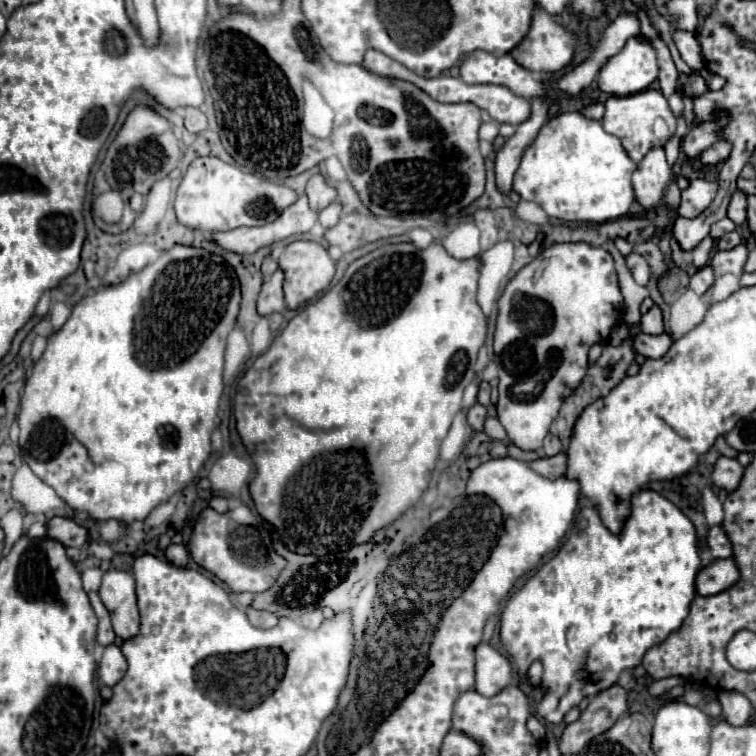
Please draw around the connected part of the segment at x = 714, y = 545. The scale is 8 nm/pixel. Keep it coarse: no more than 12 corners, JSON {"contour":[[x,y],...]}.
{"contour":[[723,526],[709,530],[707,544],[713,558],[733,554]]}

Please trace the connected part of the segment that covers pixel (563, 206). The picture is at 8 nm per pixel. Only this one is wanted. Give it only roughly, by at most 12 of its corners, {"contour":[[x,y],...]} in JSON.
{"contour":[[581,112],[547,120],[513,190],[603,224],[635,202],[621,140]]}

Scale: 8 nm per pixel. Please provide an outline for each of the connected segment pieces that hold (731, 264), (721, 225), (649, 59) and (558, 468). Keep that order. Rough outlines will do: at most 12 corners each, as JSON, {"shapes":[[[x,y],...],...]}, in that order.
{"shapes":[[[747,246],[719,250],[711,268],[719,274],[743,274]],[[723,218],[711,226],[711,238],[719,240],[723,234],[733,232],[735,224]],[[645,38],[613,68],[601,68],[599,88],[631,96],[657,80],[657,54]],[[565,450],[551,458],[531,462],[531,468],[547,478],[559,478],[567,470]]]}

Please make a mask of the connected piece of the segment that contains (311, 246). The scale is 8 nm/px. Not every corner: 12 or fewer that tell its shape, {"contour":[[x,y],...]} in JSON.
{"contour":[[291,242],[279,258],[291,310],[323,292],[335,262],[317,242]]}

